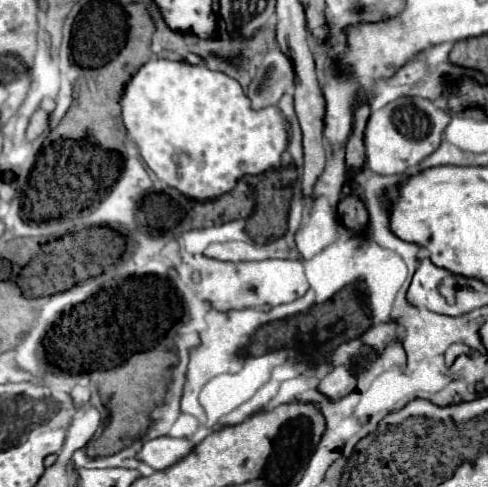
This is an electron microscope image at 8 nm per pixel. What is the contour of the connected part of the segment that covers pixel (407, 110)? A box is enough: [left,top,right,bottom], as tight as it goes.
[365,97,451,175]

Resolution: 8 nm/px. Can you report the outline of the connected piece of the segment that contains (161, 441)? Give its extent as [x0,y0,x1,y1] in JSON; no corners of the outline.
[139,437,195,471]

